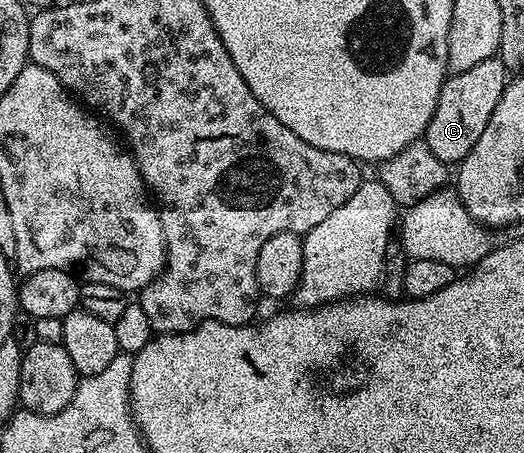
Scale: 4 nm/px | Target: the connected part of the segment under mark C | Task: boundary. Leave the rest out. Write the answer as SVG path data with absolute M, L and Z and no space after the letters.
M498 57L481 61L474 65L474 69L449 74L445 78L436 108L422 136L430 153L444 164L459 165L466 153L470 153L470 149L478 145L482 129L490 125L490 113L494 113L494 105L498 105L502 97L505 82L506 68Z

